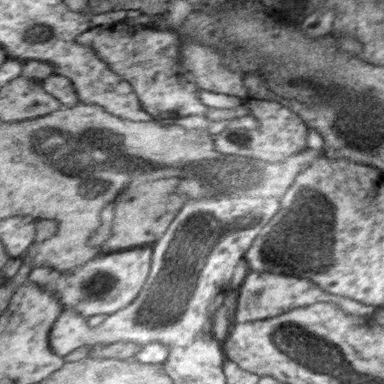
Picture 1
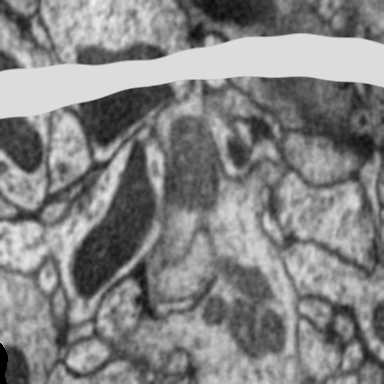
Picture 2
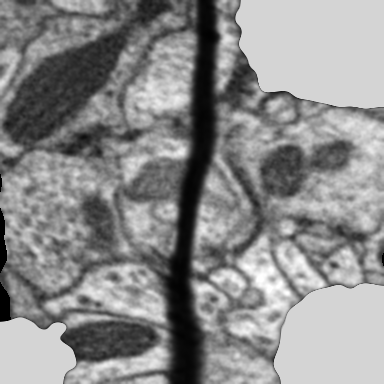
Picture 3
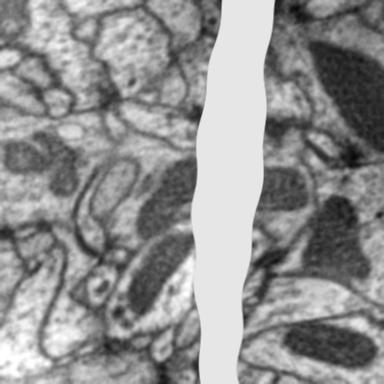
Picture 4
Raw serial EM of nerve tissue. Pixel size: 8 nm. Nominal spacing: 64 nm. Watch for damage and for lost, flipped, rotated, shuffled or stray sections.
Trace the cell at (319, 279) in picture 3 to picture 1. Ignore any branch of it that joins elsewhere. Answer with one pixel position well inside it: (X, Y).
(18, 357)

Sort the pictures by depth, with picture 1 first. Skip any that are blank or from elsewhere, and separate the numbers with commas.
1, 2, 4, 3

